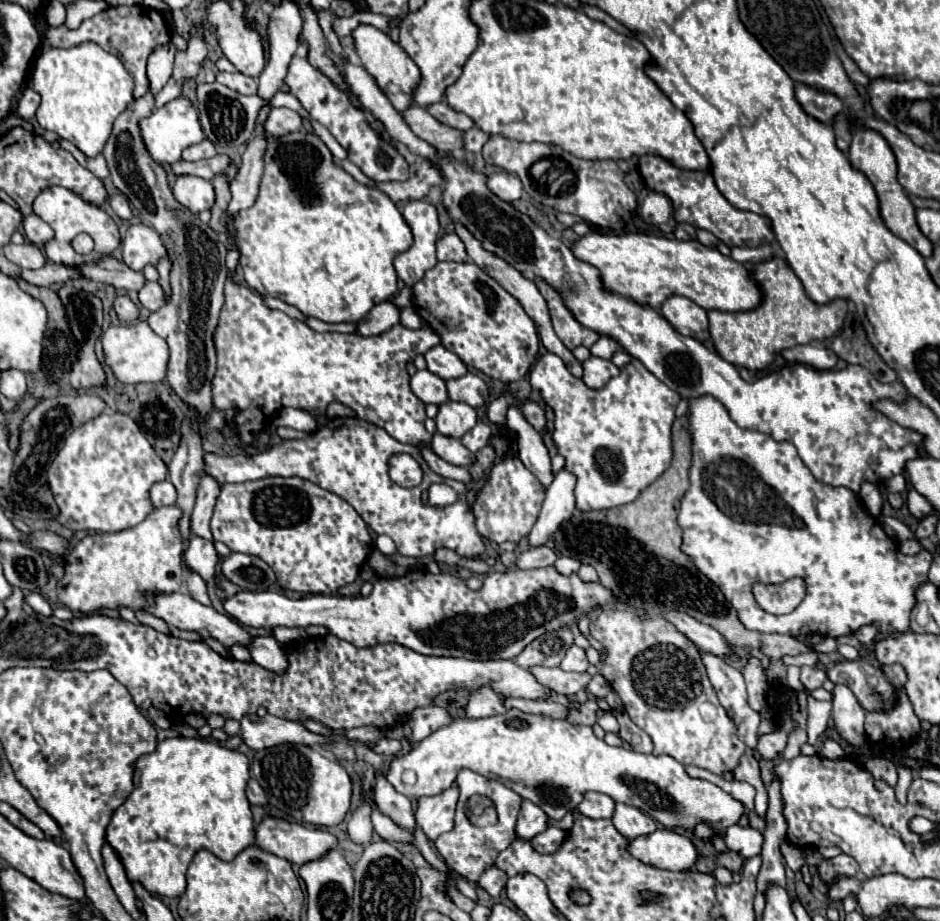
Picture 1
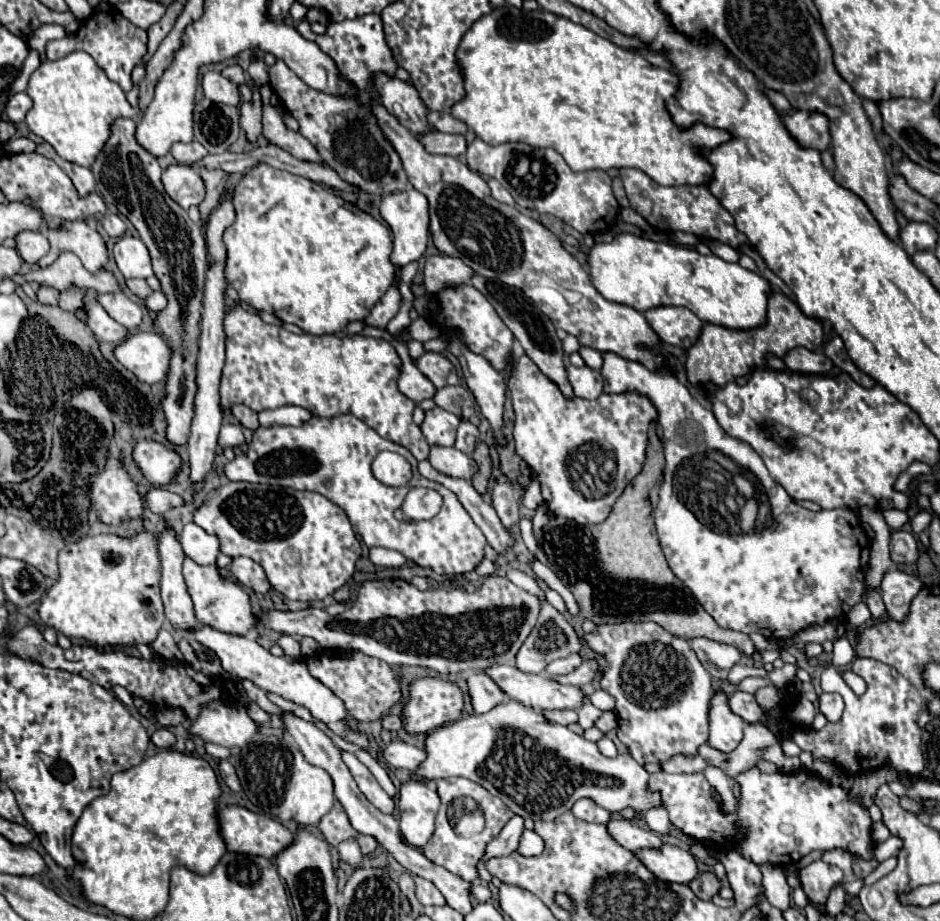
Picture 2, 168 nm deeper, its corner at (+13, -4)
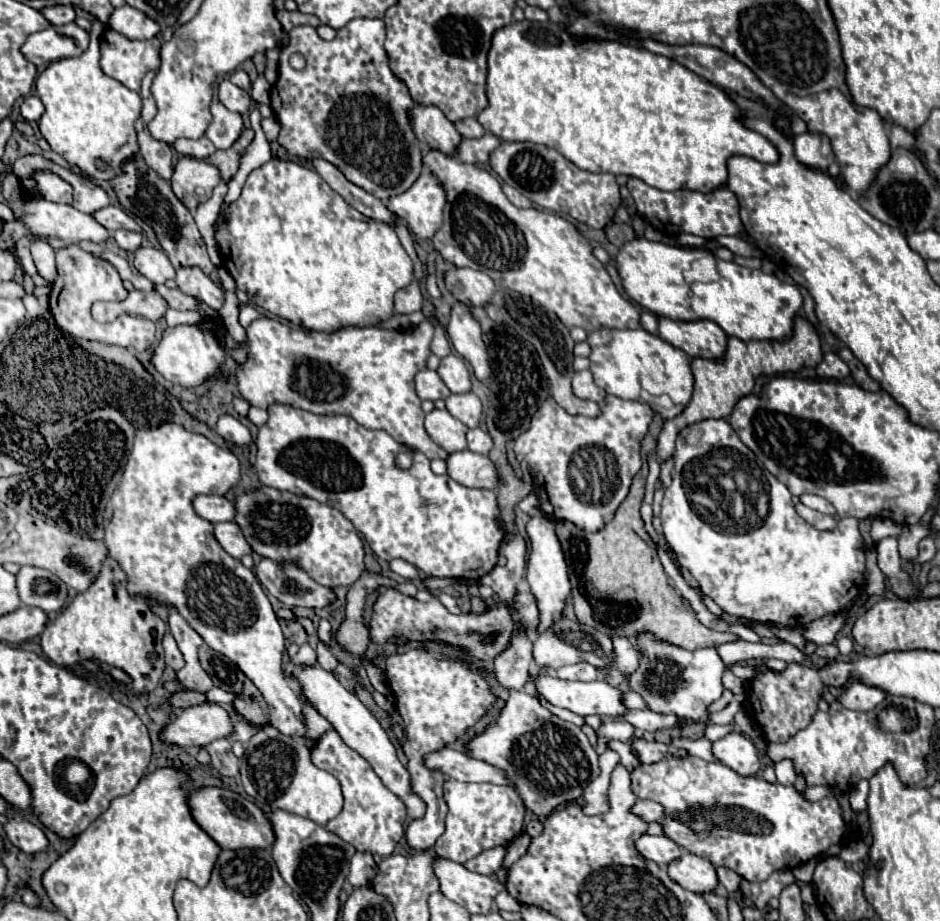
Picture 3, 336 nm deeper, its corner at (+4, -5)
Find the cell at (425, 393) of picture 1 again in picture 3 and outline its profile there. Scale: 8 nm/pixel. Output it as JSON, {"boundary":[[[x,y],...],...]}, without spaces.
{"boundary":[[[422,370],[414,378],[416,382],[416,394],[420,400],[438,400],[438,398],[448,398],[450,390],[446,384],[440,380],[440,376],[434,370]]]}

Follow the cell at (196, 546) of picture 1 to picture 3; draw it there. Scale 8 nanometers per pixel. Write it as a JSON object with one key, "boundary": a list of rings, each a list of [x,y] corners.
{"boundary":[[[216,522],[214,526],[214,538],[216,542],[228,552],[232,558],[242,558],[244,554],[252,554],[250,546],[246,544],[242,532],[234,522]]]}

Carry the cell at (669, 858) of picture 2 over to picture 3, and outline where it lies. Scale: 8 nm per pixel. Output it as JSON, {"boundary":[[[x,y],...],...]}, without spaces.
{"boundary":[[[684,852],[676,862],[670,862],[666,870],[674,882],[696,894],[712,892],[718,884],[712,862],[690,852]]]}

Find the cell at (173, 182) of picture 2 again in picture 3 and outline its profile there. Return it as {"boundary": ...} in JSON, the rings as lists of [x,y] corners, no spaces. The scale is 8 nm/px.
{"boundary":[[[180,158],[172,174],[172,190],[180,202],[194,212],[198,204],[212,196],[214,186],[220,182],[218,168],[196,158]]]}

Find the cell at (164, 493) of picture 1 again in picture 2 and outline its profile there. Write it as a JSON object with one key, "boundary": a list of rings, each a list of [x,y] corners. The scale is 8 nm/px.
{"boundary":[[[149,489],[147,501],[149,501],[149,507],[151,507],[153,513],[163,513],[163,511],[169,511],[171,507],[185,505],[185,501],[183,501],[181,495],[171,493],[167,489]]]}

